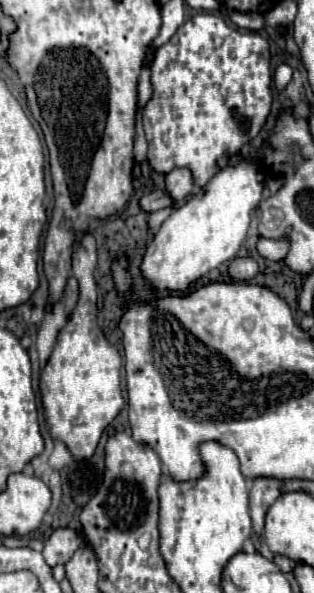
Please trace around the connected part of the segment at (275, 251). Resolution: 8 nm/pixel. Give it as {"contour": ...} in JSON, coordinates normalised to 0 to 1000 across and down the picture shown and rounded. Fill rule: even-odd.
{"contour":[[[828,400],[822,403],[822,427],[841,437],[898,440],[917,430],[917,420],[924,420],[917,400],[904,400],[904,403],[841,403],[841,400]]]}

